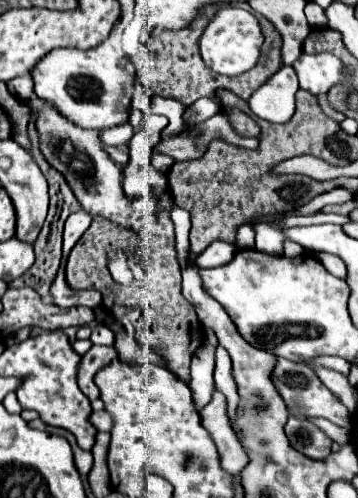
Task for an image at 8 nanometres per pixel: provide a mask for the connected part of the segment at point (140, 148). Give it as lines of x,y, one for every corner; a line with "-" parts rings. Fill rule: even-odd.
148,115
144,127
130,141
130,163
124,171
123,189
126,195
135,195
135,185
146,185
146,173
152,169
154,147
160,143
160,133
168,125
162,115

